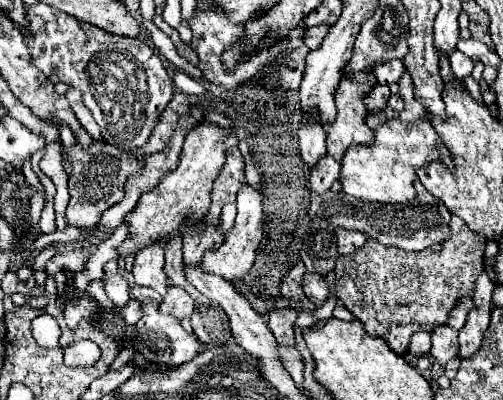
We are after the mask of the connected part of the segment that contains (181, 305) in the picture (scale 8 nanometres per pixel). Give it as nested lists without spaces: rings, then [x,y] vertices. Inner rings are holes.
[[[170,285],[168,293],[164,295],[164,299],[160,303],[160,311],[176,315],[178,319],[190,317],[192,311],[194,311],[194,301],[192,301],[192,297],[184,289],[180,289],[176,285]]]

